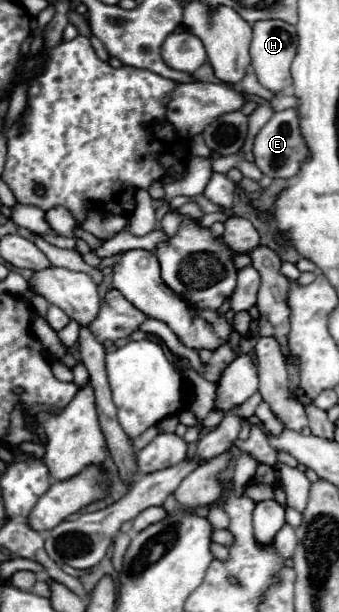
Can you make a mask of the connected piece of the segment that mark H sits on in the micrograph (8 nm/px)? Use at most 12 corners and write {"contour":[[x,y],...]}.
{"contour":[[283,21],[253,23],[251,65],[259,83],[281,93],[297,31]]}

